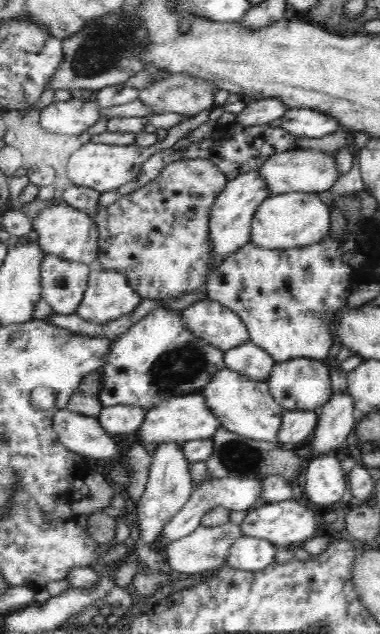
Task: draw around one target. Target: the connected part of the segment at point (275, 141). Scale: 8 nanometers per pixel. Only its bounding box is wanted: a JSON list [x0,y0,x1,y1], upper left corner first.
[98,123,298,209]

